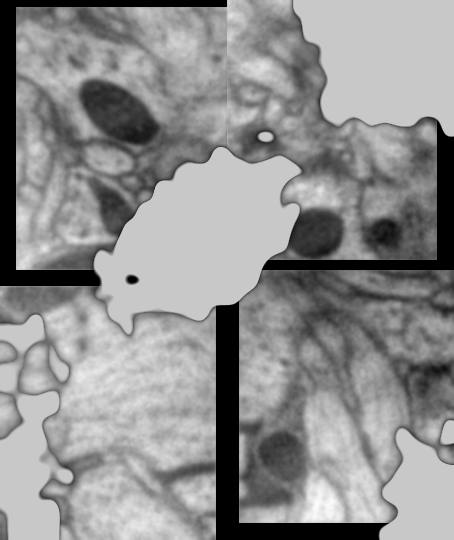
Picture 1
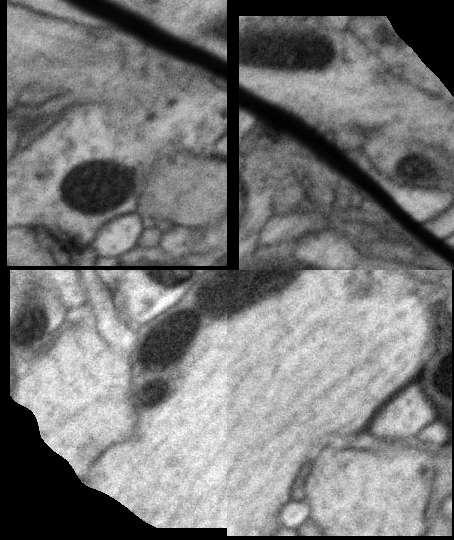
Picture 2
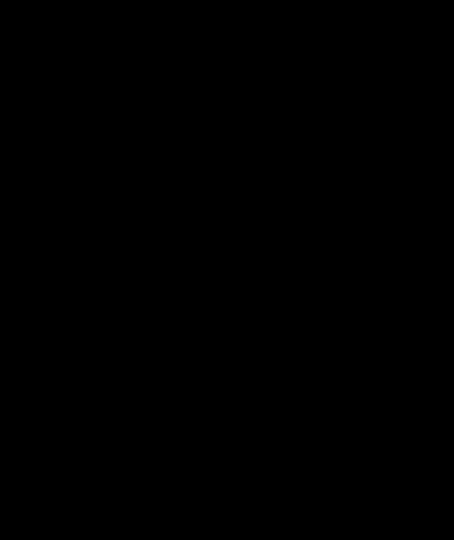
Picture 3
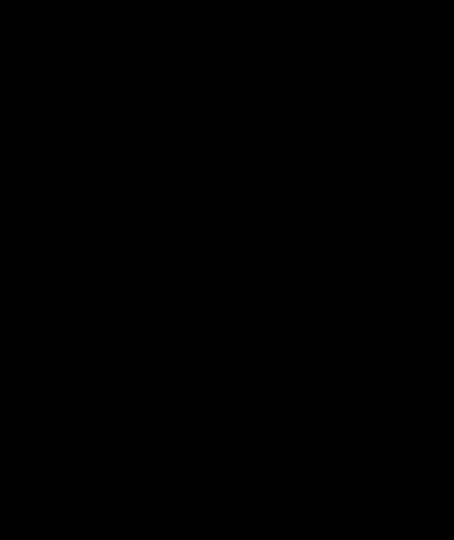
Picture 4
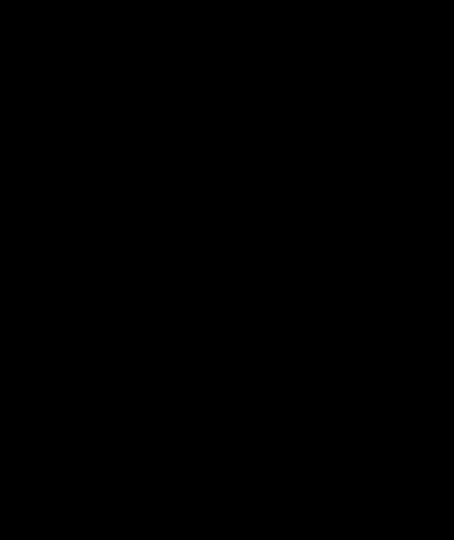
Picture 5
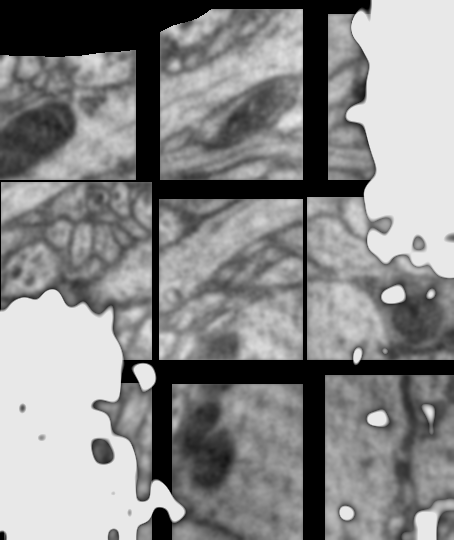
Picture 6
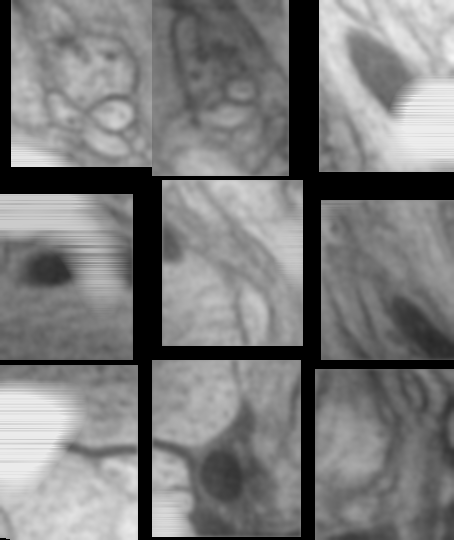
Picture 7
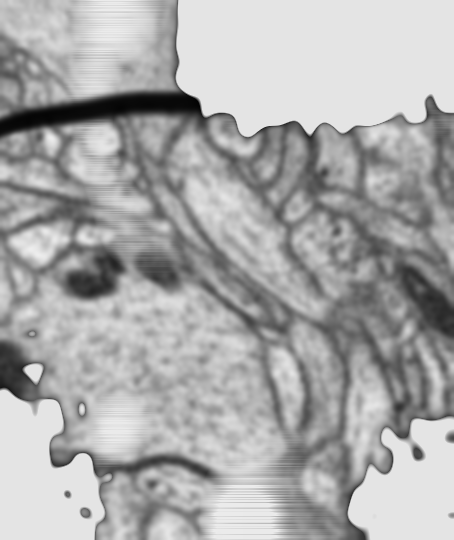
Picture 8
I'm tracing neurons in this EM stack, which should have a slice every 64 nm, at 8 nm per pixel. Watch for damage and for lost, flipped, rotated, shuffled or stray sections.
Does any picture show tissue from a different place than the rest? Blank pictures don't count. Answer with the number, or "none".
none

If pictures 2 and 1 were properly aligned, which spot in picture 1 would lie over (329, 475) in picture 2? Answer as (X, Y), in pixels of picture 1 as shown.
(106, 485)

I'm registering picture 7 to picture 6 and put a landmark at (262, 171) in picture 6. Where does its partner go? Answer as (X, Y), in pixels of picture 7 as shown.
(355, 332)

